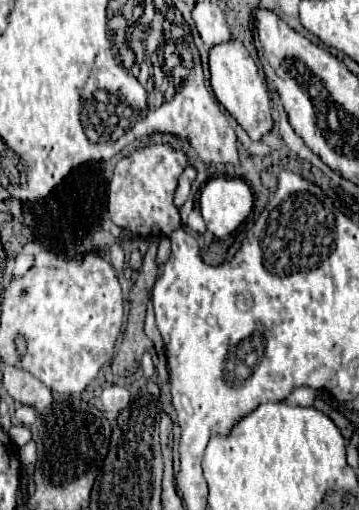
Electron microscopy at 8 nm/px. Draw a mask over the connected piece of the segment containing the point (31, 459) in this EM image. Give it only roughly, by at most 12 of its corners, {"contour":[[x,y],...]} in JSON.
{"contour":[[28,442],[20,448],[24,466],[36,462],[36,444]]}

